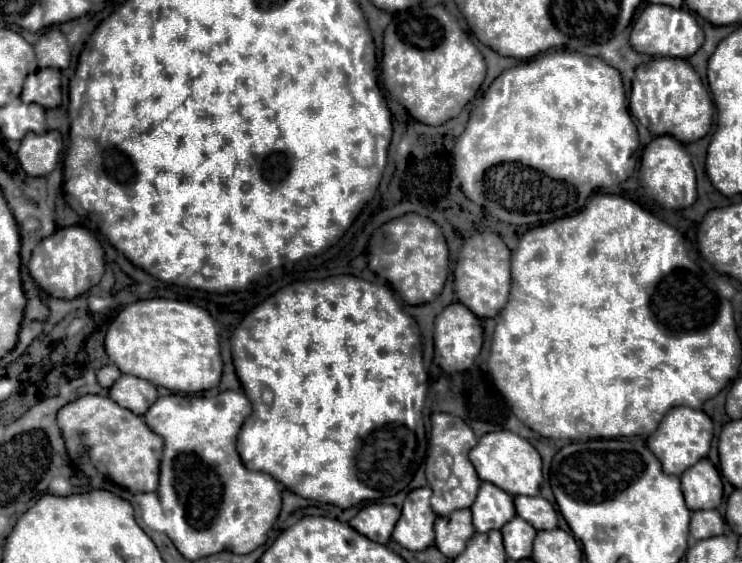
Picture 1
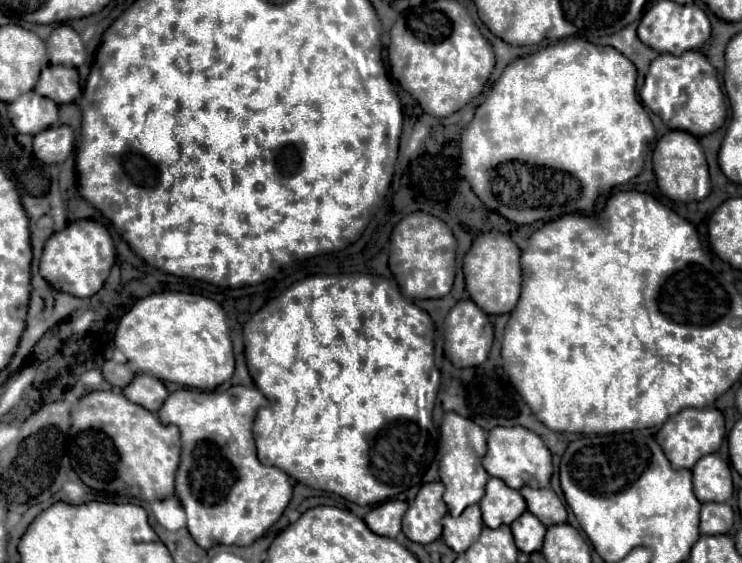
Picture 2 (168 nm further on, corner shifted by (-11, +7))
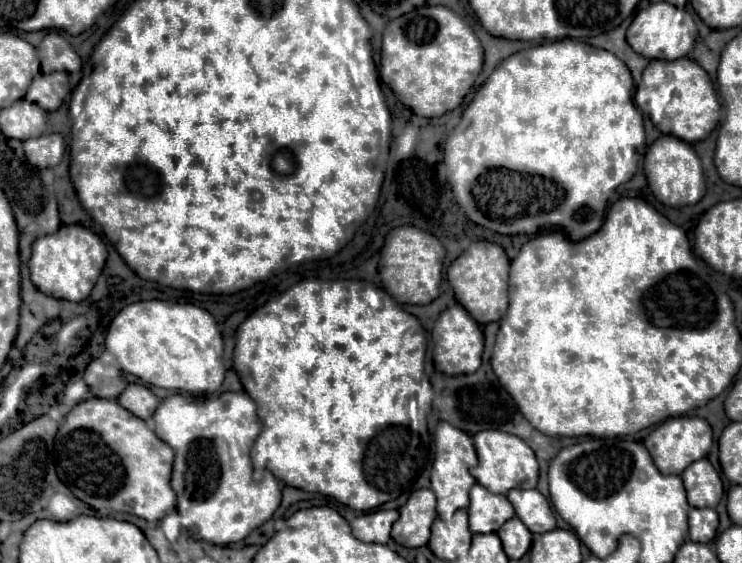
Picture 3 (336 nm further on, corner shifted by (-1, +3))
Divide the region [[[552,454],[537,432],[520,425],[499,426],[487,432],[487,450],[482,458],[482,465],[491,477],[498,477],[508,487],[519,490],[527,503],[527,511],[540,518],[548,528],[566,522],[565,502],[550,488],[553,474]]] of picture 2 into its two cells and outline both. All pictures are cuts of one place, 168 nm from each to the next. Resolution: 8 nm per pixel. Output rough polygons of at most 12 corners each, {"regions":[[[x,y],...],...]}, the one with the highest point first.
{"regions":[[[520,425],[487,432],[482,465],[508,487],[550,488],[552,454]],[[524,486],[527,511],[546,528],[566,522],[566,504],[551,488]]]}

